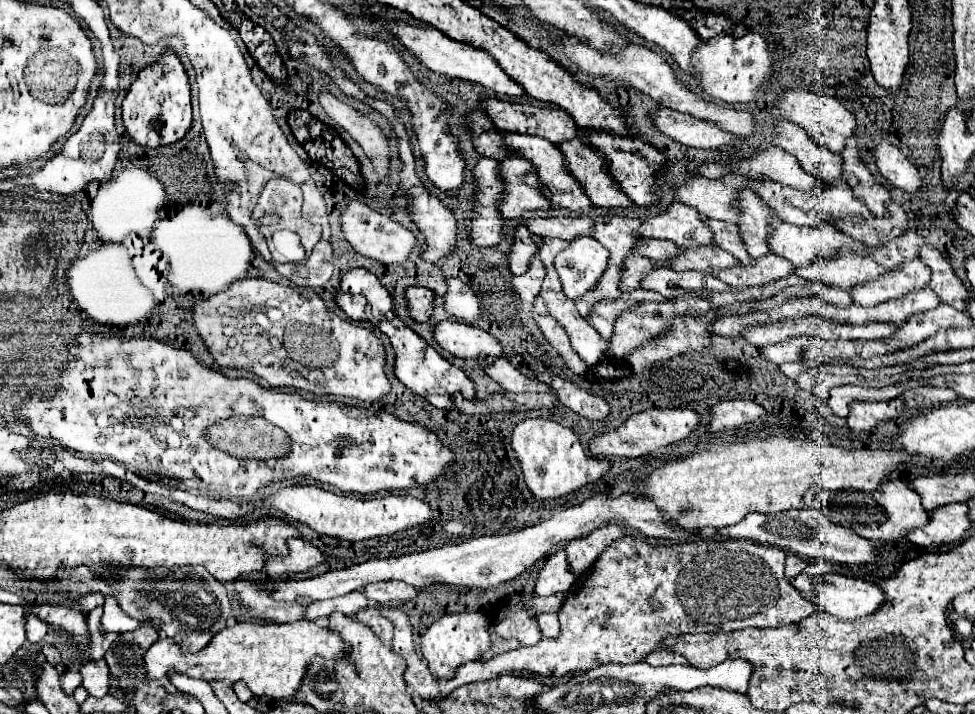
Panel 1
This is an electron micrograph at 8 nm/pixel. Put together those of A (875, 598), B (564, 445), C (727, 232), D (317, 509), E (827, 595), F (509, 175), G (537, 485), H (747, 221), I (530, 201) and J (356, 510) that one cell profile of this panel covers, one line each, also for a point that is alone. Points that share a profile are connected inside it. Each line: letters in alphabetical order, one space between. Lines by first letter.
A E
B G
C
D J
F I
H

